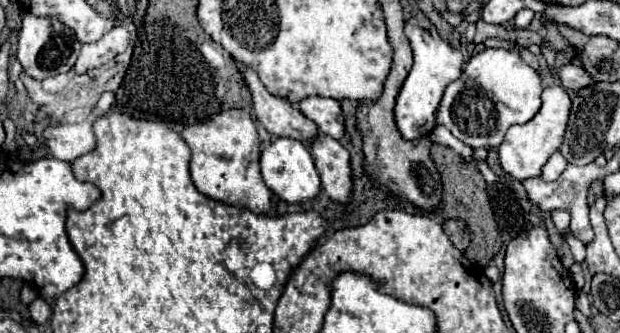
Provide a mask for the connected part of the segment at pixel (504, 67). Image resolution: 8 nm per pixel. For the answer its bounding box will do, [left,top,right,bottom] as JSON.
[437,48,541,148]

